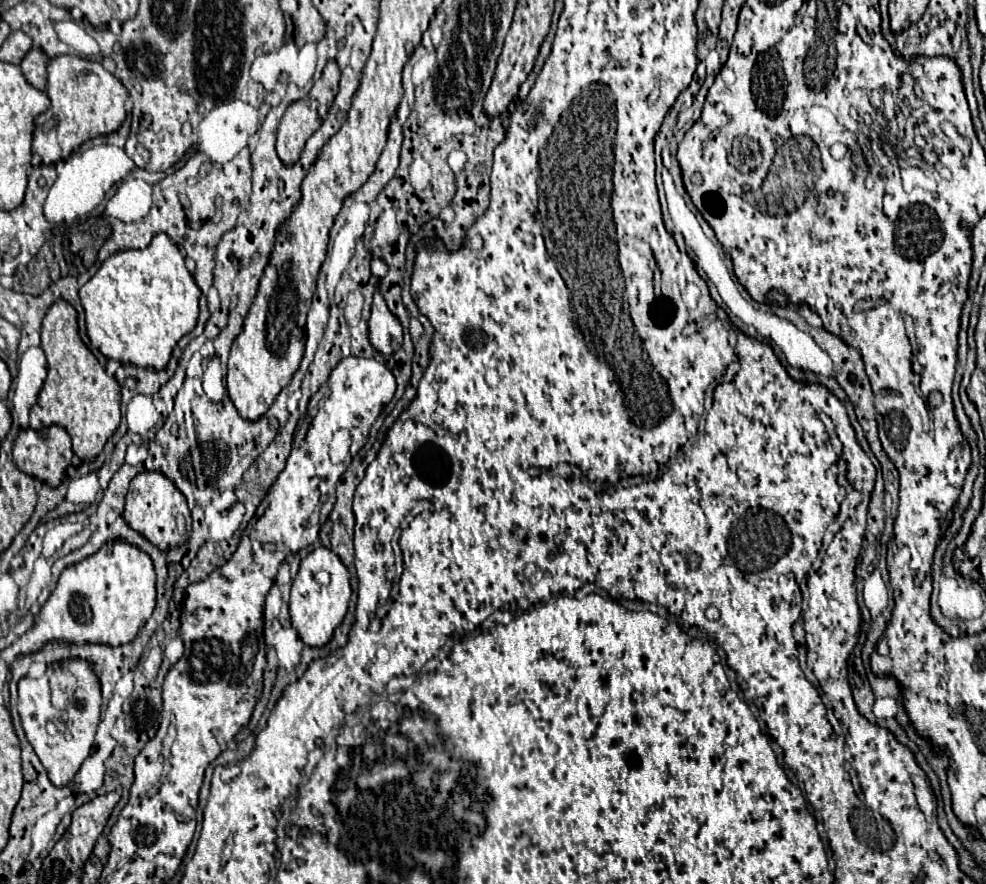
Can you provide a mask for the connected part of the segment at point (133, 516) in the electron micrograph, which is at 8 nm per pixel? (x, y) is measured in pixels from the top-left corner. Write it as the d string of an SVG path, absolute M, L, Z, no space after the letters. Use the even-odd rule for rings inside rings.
M146 471L140 473L138 477L132 479L128 495L126 495L126 509L124 509L124 519L126 523L140 533L144 539L152 541L152 545L156 545L158 549L174 549L180 547L186 539L182 537L178 525L176 525L176 517L182 515L184 519L188 519L188 507L186 507L186 499L184 495L172 485L172 481L168 477L164 477L162 473L154 473L154 471Z

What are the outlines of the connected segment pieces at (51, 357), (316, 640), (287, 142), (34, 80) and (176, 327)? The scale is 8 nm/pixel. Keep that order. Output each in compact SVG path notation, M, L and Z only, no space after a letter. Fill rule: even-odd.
M64 299L54 301L42 321L42 349L48 359L48 377L36 405L30 409L30 427L34 431L52 425L64 427L72 437L72 451L82 461L94 461L120 425L120 385L106 375L104 367L80 339L78 313Z
M318 547L318 549L310 551L306 559L302 559L300 571L298 571L298 575L296 575L294 583L292 583L290 619L292 619L292 627L298 631L304 645L308 645L308 647L324 647L332 639L334 631L340 627L340 623L346 617L350 595L352 595L350 573L348 573L346 565L340 561L338 555L334 555L326 547ZM318 569L326 569L332 575L328 587L320 587L314 581L314 573Z
M328 61L320 81L314 83L308 97L292 103L286 109L286 113L278 125L278 141L276 141L276 153L278 153L280 161L284 161L284 165L292 165L292 161L296 161L296 157L300 157L308 137L312 137L312 133L316 133L316 129L320 129L320 121L324 121L324 113L328 113L328 109L332 107L332 101L336 97L338 81L340 81L340 69L338 69L336 61Z
M32 47L28 55L22 59L20 69L30 85L34 85L36 89L44 89L46 75L48 75L46 65L48 65L48 57L44 55L44 51L40 47Z
M158 233L146 249L128 249L110 255L98 273L80 289L80 301L86 309L86 329L90 343L108 359L116 359L122 365L136 365L144 369L164 371L178 341L196 327L200 309L198 301L202 291L184 265L180 249L170 241L166 233Z

